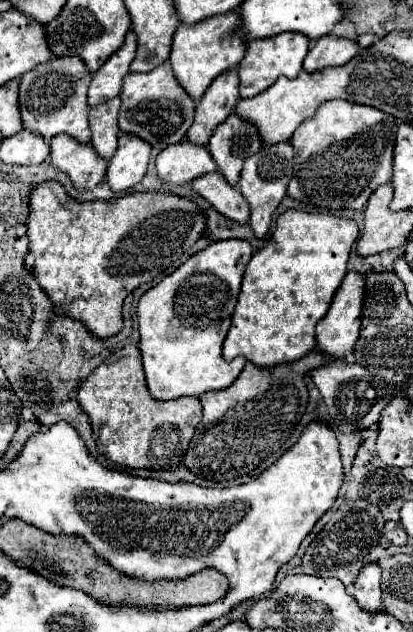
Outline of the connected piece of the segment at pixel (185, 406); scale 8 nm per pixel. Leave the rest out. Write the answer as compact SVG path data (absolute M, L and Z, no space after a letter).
M138 350L112 364L100 364L82 382L78 402L92 420L92 432L100 452L122 468L178 468L198 420L202 420L202 404L196 396L182 396L168 402L158 402L150 396Z

